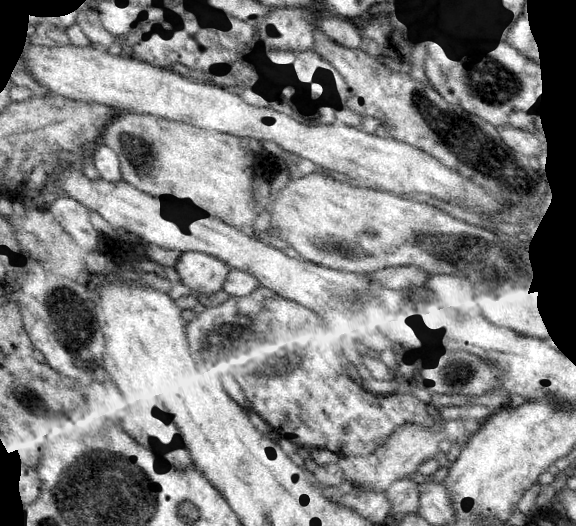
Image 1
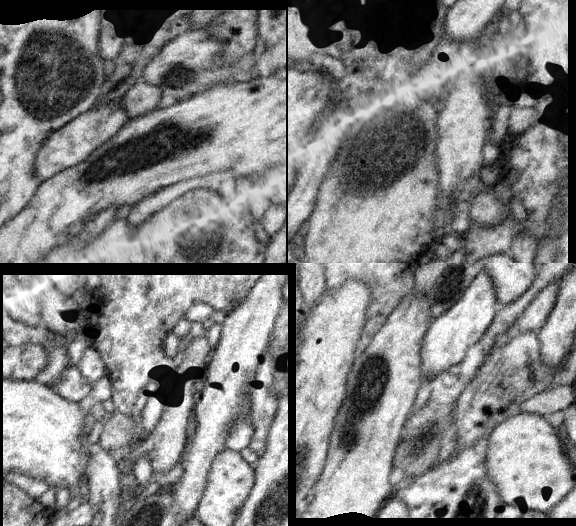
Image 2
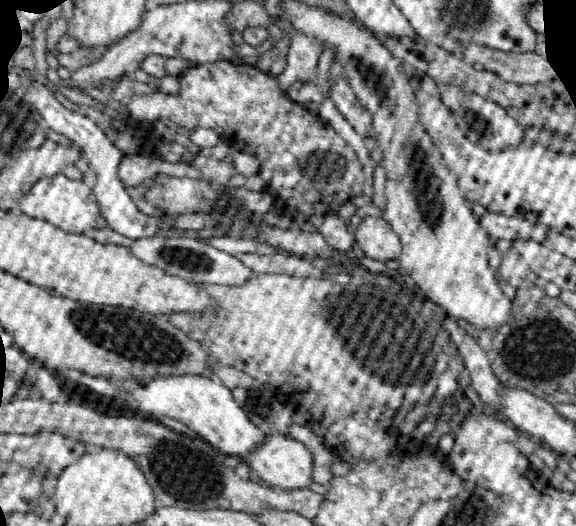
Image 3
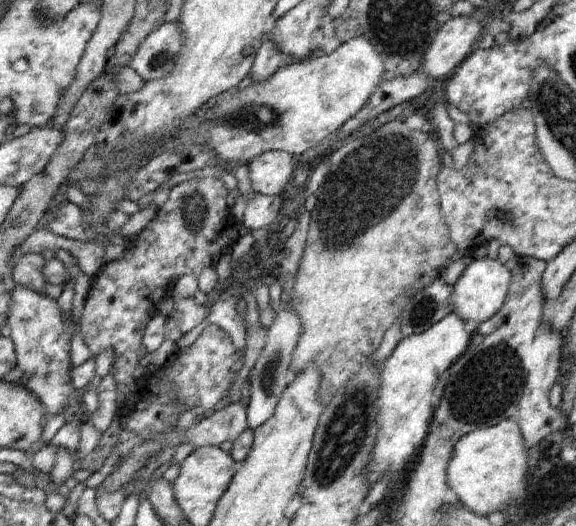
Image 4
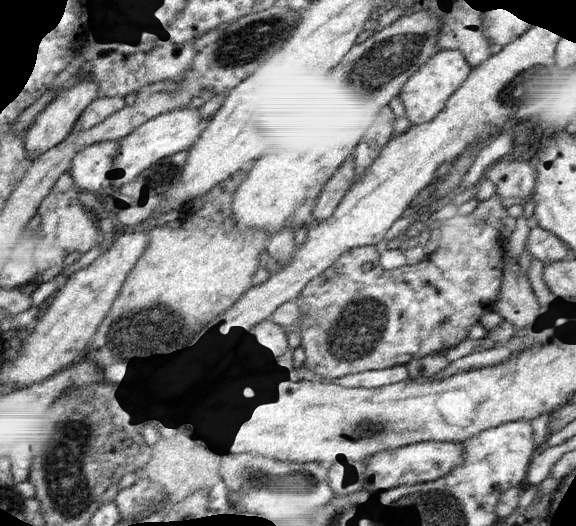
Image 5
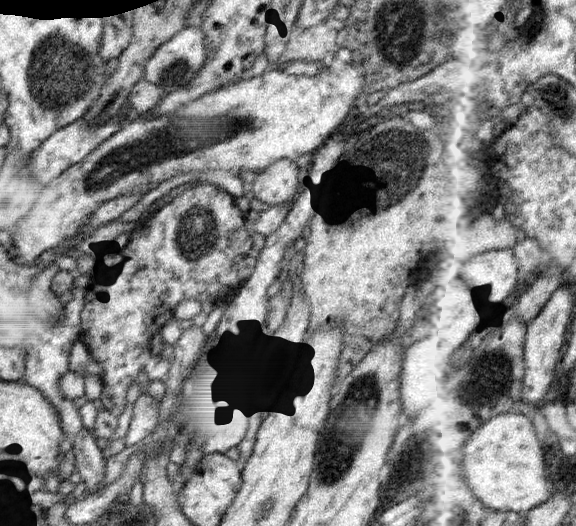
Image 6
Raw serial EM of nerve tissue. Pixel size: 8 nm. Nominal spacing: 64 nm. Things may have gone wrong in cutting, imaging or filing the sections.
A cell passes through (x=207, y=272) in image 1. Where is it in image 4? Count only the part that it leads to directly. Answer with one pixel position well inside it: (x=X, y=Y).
(x=269, y=173)

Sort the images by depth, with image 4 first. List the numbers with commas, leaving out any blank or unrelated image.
4, 3, 6, 2, 5, 1

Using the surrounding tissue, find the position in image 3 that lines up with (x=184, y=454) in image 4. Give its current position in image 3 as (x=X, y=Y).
(x=88, y=178)

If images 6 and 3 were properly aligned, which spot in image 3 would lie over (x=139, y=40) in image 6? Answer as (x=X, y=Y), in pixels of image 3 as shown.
(x=504, y=92)

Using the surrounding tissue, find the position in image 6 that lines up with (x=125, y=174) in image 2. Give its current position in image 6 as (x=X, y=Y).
(x=134, y=171)

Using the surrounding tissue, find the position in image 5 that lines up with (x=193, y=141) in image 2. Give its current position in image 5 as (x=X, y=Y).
(x=318, y=419)

